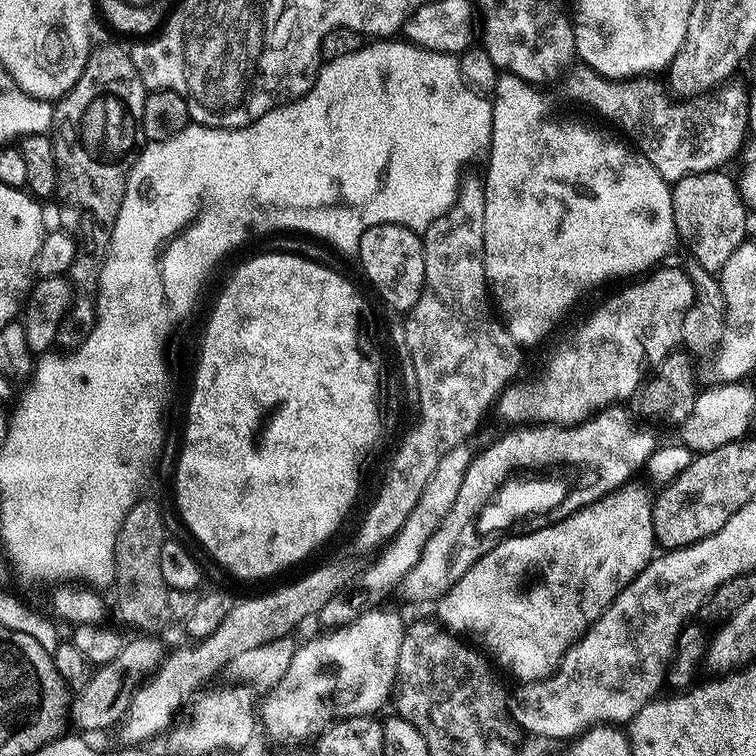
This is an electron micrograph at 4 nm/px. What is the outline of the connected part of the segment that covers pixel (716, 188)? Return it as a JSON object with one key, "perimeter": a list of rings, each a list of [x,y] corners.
{"perimeter":[[[713,170],[710,172],[692,172],[686,178],[675,181],[671,185],[672,209],[674,210],[674,226],[679,243],[688,247],[688,252],[693,256],[695,263],[713,274],[719,273],[720,269],[730,262],[730,256],[749,235],[748,215],[744,199],[740,196],[740,190],[735,179],[727,176],[727,171]]]}

